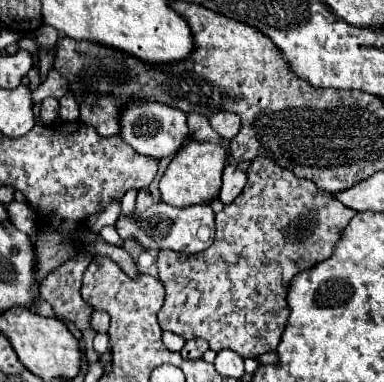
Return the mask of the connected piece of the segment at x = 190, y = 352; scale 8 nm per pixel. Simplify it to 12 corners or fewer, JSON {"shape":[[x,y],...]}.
{"shape":[[189,339],[181,357],[199,359],[209,345],[205,339]]}

